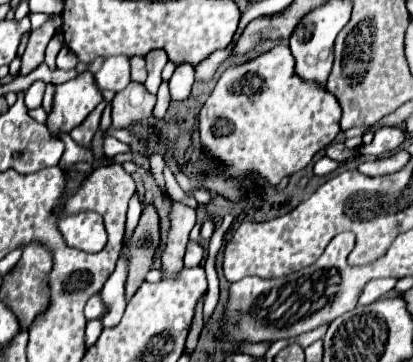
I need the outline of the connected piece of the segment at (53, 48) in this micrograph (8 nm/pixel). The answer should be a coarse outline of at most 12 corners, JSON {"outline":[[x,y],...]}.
{"outline":[[58,40],[49,42],[44,62],[56,70],[56,56],[62,44]]}

